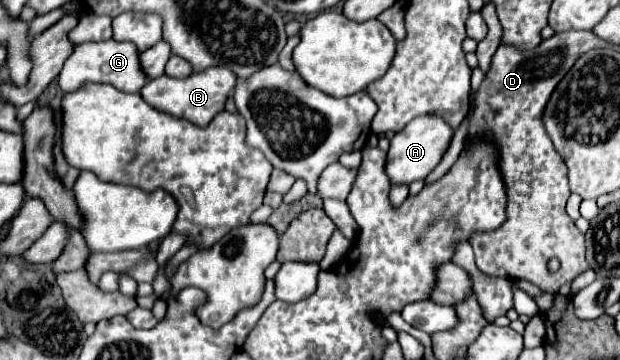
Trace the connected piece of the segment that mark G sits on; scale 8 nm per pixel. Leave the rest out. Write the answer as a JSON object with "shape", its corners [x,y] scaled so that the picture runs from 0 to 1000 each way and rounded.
{"shape":[[[139,117],[126,122],[119,133],[119,150],[103,172],[103,189],[97,200],[97,244],[103,256],[123,256],[139,228],[152,233],[181,233],[197,256],[226,256],[235,233],[235,206],[226,183],[226,144],[213,117]]]}

